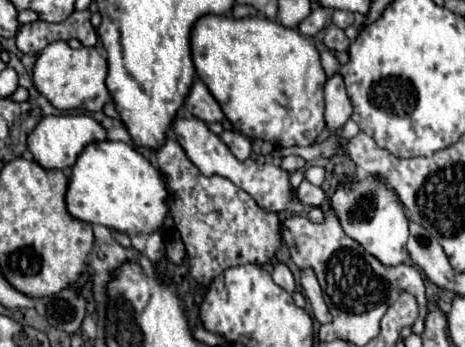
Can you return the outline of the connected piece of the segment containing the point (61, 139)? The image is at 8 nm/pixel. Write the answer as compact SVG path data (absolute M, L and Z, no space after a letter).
M43 116L35 130L27 136L27 148L33 160L43 168L71 168L83 148L93 140L105 140L105 128L91 116Z

